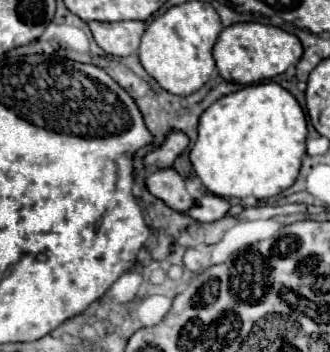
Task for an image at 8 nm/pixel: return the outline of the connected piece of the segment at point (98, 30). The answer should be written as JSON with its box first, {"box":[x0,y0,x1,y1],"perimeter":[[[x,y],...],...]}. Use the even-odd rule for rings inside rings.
{"box":[89,22,145,56],"perimeter":[[[89,22],[95,42],[111,56],[131,56],[139,50],[145,22]]]}

